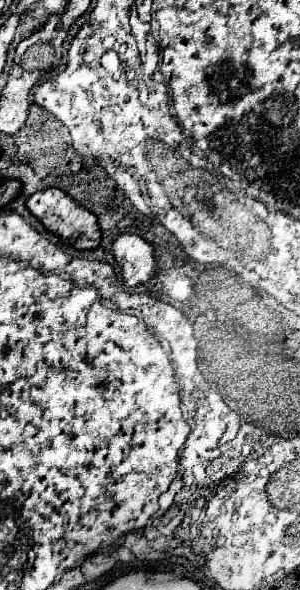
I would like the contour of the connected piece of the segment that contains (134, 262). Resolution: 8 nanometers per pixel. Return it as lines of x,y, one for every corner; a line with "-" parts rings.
121,234
113,242
111,252
123,270
123,282
127,286
145,284
157,274
155,248
153,248
153,244
145,242
139,236

